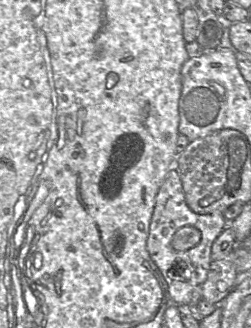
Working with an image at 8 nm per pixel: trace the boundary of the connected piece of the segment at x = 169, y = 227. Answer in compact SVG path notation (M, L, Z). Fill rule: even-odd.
M174 167L170 169L156 196L146 246L167 283L173 304L197 306L203 299L202 287L212 261L212 245L227 224L223 213L193 212L186 203L178 171Z

